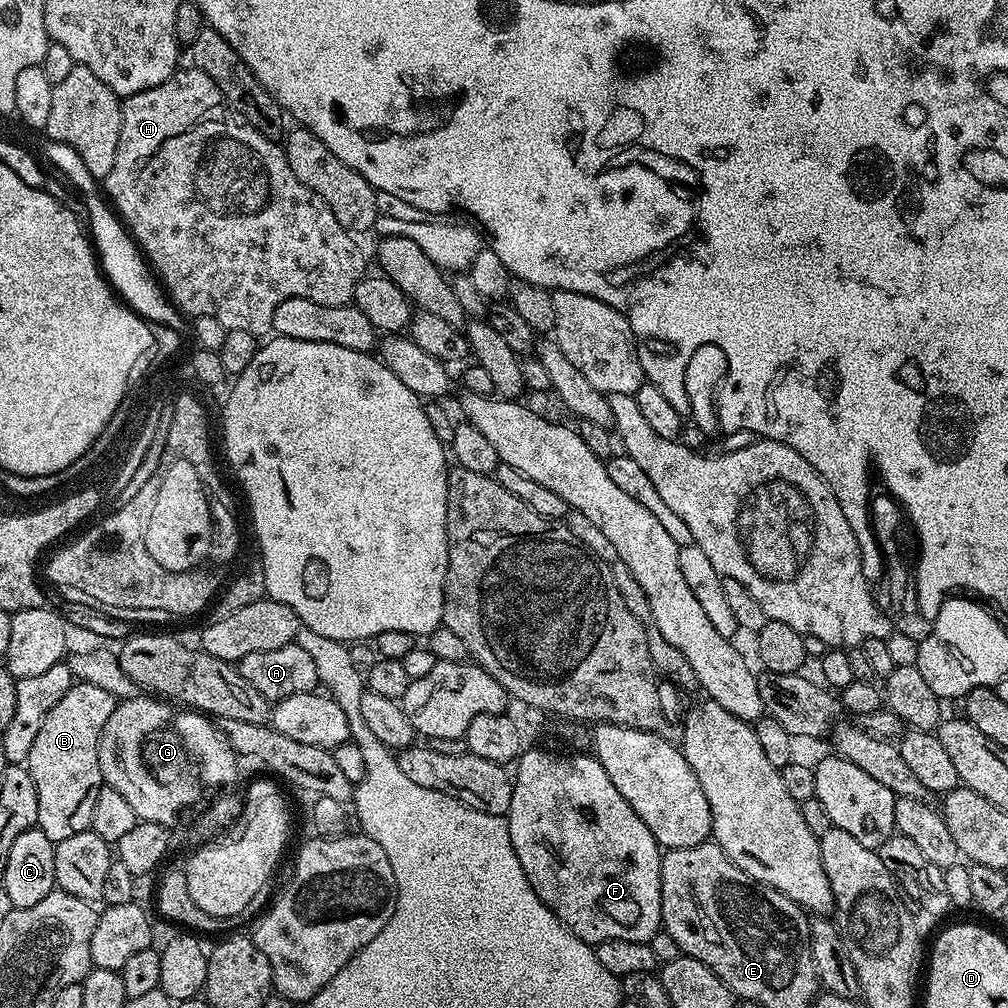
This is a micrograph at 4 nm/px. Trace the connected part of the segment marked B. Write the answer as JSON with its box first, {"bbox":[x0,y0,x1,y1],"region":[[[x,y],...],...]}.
{"bbox":[26,683,117,844],"region":[[[73,683],[54,710],[46,714],[34,738],[34,746],[30,746],[26,767],[30,778],[34,778],[34,790],[38,790],[38,827],[53,844],[92,827],[94,802],[98,802],[104,784],[98,758],[100,738],[106,718],[114,714],[117,703],[115,696],[99,686]]]}

